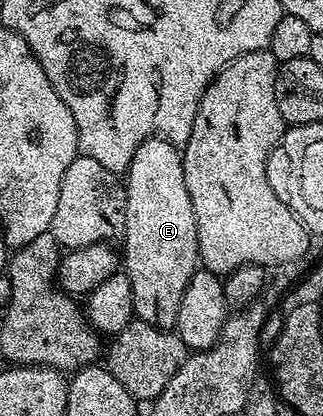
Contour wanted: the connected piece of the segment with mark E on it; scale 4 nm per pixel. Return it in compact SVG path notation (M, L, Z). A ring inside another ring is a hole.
M161 136L141 142L126 170L125 187L127 201L121 260L133 286L135 315L149 322L149 326L171 330L177 322L177 310L181 310L181 294L185 294L189 278L193 278L201 264L197 218L185 186L180 149Z

